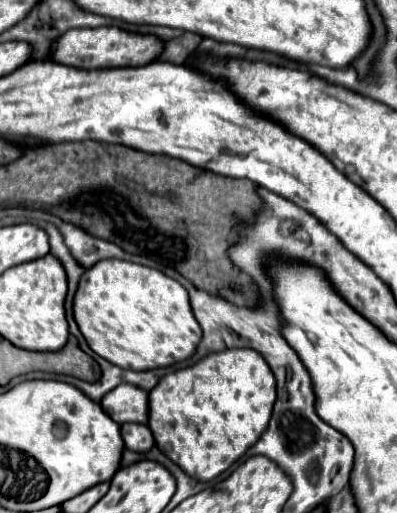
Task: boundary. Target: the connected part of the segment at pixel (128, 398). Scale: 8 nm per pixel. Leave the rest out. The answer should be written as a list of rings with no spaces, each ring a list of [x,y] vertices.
[[[119,384],[101,400],[101,408],[117,424],[125,424],[125,422],[147,424],[147,414],[149,414],[147,392],[133,384]]]

